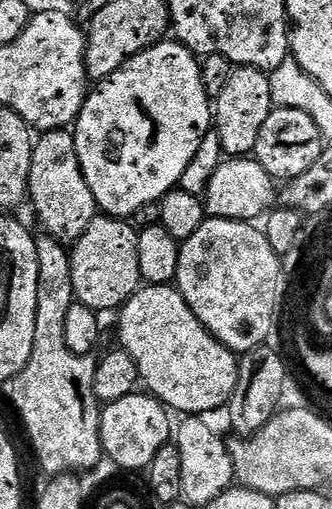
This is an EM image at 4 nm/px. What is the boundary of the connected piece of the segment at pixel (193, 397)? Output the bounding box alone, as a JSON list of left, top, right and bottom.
[117,285,238,417]

